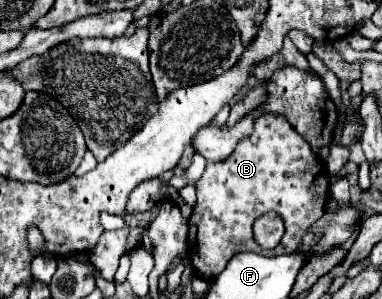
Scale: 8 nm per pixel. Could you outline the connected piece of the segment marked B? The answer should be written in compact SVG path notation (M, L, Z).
M264 112L256 118L252 134L240 140L226 160L206 164L196 192L198 200L190 216L194 220L196 214L196 252L194 244L190 244L188 258L198 276L212 280L226 268L234 254L264 252L252 236L252 224L266 212L280 214L286 226L280 244L270 254L298 252L310 224L324 214L330 198L330 174L326 164L284 116Z

